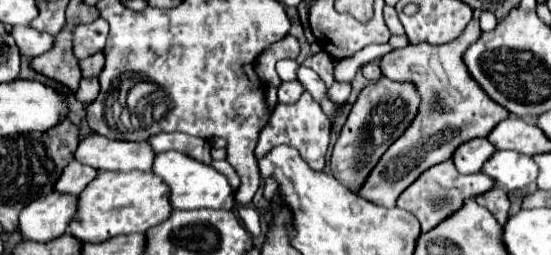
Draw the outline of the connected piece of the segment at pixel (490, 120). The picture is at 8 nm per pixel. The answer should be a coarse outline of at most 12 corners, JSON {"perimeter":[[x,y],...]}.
{"perimeter":[[472,20],[444,46],[380,60],[420,94],[416,120],[358,196],[392,208],[430,166],[510,116],[470,76]]}

